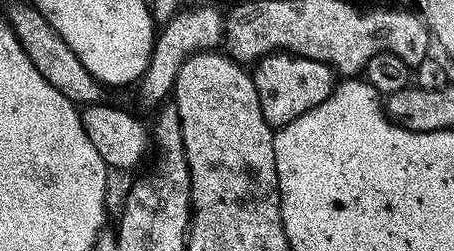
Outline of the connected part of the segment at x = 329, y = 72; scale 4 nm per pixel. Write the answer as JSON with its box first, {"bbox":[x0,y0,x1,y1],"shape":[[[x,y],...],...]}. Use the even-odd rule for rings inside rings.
{"bbox":[253,50,337,129],"shape":[[[277,50],[264,56],[258,61],[257,68],[259,72],[256,70],[253,78],[257,85],[257,97],[261,101],[261,113],[265,113],[267,122],[275,129],[321,105],[321,101],[328,99],[337,86],[337,75],[332,67],[285,51]]]}

